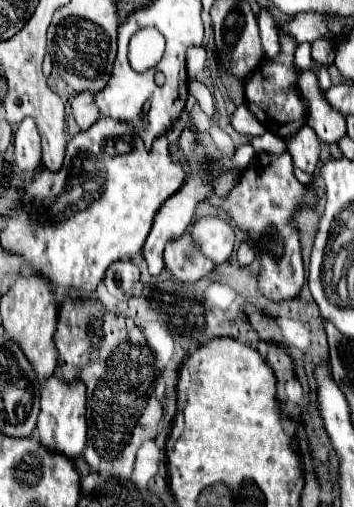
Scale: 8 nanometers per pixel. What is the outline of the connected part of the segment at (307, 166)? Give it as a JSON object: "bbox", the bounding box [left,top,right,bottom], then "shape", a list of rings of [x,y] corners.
{"bbox":[286,125,320,173],"shape":[[[304,125],[286,145],[298,169],[306,173],[316,171],[316,165],[320,159],[320,141],[318,141],[318,135],[308,125]]]}

